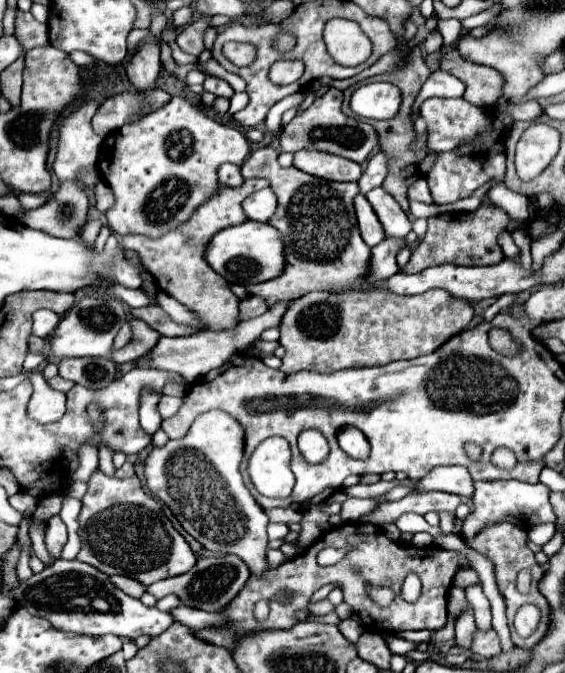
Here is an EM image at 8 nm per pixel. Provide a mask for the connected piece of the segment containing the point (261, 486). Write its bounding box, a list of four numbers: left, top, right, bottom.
[249,436,295,498]

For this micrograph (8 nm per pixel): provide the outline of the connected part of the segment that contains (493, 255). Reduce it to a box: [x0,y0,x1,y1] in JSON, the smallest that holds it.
[401,206,507,272]

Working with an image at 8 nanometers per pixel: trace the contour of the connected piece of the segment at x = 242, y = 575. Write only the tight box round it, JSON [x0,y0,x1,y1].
[149,556,251,612]

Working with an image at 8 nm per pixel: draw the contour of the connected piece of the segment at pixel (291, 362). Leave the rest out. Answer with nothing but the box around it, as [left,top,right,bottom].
[279,288,471,374]

